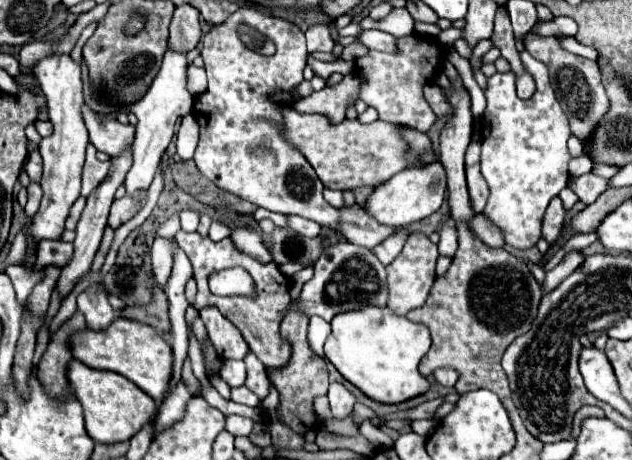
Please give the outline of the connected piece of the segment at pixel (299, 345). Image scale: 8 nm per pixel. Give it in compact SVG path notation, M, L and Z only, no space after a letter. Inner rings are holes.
M291 311L283 323L281 323L281 331L283 335L291 341L293 345L293 355L291 361L285 369L267 369L267 375L271 379L271 383L277 387L279 395L281 395L281 405L279 405L279 419L283 423L287 423L293 431L297 433L307 433L309 429L315 427L315 419L311 419L311 415L315 415L313 411L313 399L319 395L327 393L329 381L327 381L327 367L325 367L325 359L317 357L307 341L307 323L309 317L303 315L301 311Z

